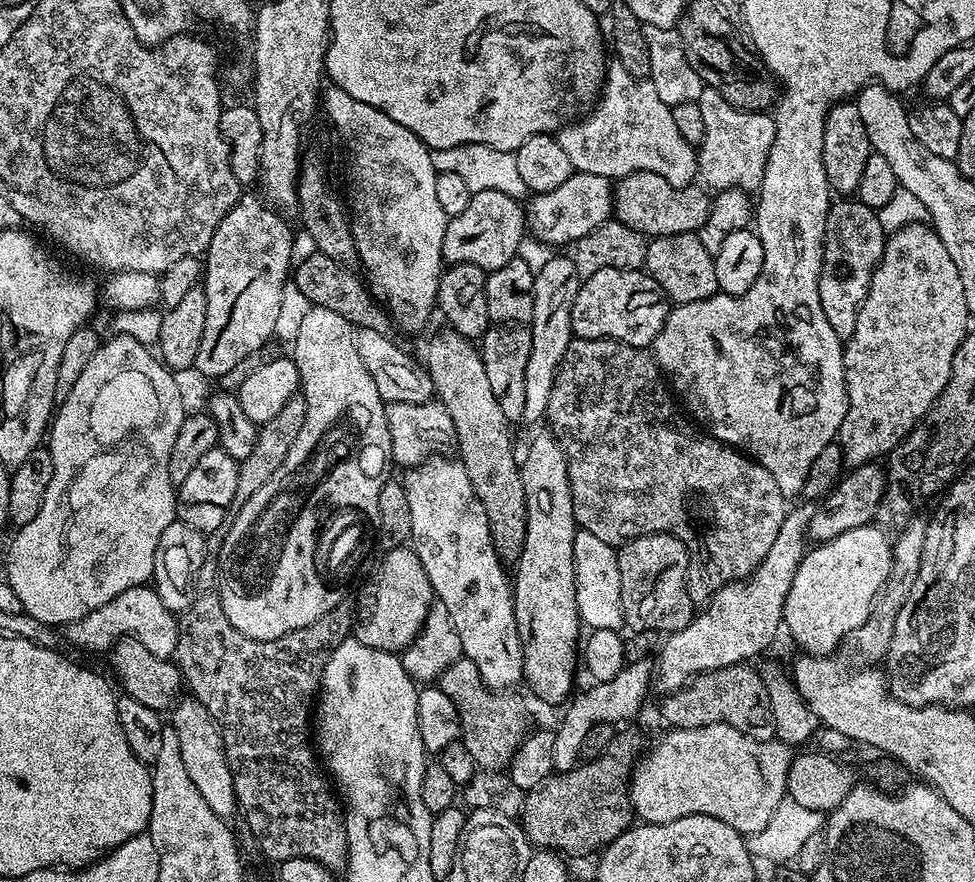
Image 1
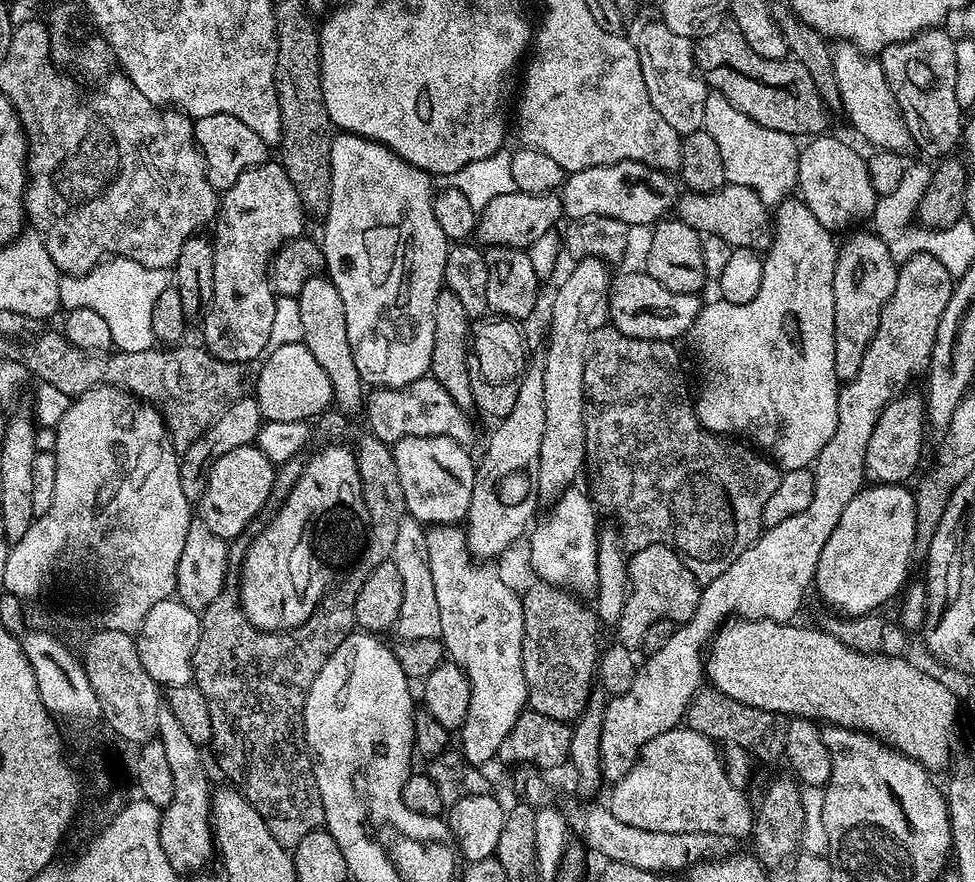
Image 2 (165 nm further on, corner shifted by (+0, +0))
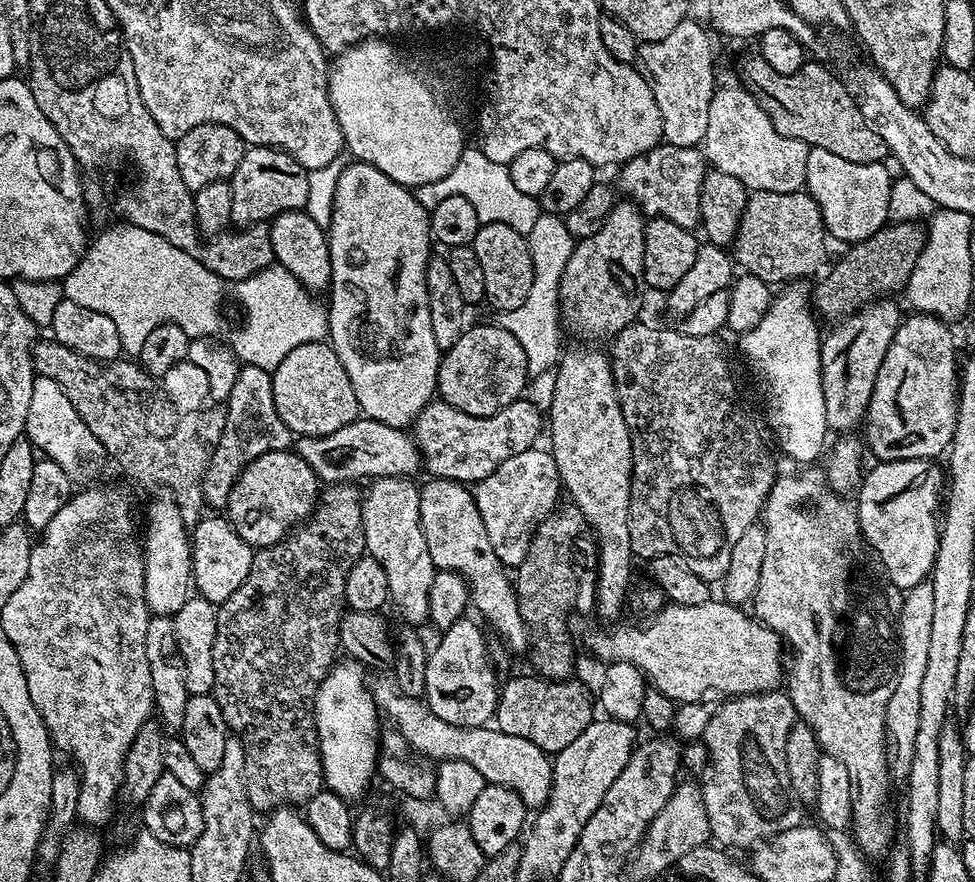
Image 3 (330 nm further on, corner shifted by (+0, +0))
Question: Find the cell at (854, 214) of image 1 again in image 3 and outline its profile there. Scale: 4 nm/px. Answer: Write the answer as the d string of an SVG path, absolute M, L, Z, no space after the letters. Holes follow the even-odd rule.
M873 302L859 308L835 325L832 333L823 337L820 346L822 398L826 404L826 422L836 434L848 434L856 423L865 419L868 403L874 394L874 378L882 370L882 358L890 350L890 342L898 330L902 311L892 302Z

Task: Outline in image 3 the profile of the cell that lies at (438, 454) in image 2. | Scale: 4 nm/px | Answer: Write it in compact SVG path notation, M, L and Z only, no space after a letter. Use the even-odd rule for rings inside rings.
M432 478L428 485L420 488L420 521L422 534L426 534L426 546L430 549L430 558L434 566L441 572L456 572L468 583L468 594L473 609L477 608L488 619L488 624L504 639L504 644L514 651L520 652L529 647L530 629L522 618L516 601L516 589L504 564L494 554L490 546L490 538L486 538L486 526L482 526L482 516L478 514L476 497L473 489L467 484L460 484L457 480L442 480Z

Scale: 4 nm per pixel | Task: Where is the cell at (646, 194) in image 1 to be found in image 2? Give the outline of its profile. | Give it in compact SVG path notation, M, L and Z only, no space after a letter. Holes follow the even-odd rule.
M725 183L724 187L717 192L690 192L685 191L676 201L674 209L675 215L686 226L690 226L694 231L710 236L720 236L730 247L734 248L755 248L766 250L772 244L772 230L774 227L774 216L770 211L769 205L754 194L748 186L738 186L737 184Z

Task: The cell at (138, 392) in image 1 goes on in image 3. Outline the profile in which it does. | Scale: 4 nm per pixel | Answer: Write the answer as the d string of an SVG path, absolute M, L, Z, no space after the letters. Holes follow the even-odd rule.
M171 499L160 500L148 508L148 529L143 529L142 543L144 546L144 597L148 603L149 613L153 616L175 617L178 610L190 599L192 583L192 546L190 532L185 527L178 506Z

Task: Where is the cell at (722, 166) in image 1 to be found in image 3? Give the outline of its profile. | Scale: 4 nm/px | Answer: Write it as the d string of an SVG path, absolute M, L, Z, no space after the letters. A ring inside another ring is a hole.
M733 82L729 88L717 87L710 102L710 119L706 122L702 145L704 159L711 167L722 170L722 174L738 178L738 182L742 182L752 192L799 192L807 182L806 160L809 149L810 145L798 138L786 138L786 134L778 134L778 130L774 130L774 122L770 122L766 110L762 110L754 94L747 92L739 83Z

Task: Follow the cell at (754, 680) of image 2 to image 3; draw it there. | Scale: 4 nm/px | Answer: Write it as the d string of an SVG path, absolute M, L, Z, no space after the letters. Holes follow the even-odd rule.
M710 598L702 606L682 606L669 603L657 616L647 621L644 628L624 624L609 632L592 632L588 636L588 648L603 662L625 660L644 673L652 684L668 700L680 704L695 704L708 698L711 692L721 692L721 697L749 696L755 692L771 692L781 687L786 676L785 645L780 635L760 623L755 615L744 613L743 607L729 604L720 598Z

